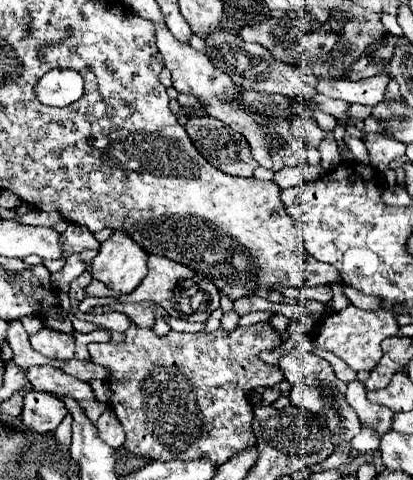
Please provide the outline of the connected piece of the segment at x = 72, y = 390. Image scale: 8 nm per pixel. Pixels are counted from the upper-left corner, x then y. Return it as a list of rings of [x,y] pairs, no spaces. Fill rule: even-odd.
[[[49,364],[45,366],[33,366],[29,368],[29,382],[33,384],[35,390],[41,390],[41,392],[49,392],[49,394],[55,394],[55,396],[71,396],[75,400],[93,400],[95,394],[91,390],[91,386],[83,380],[77,380],[69,374],[65,374],[63,370],[57,370]]]

